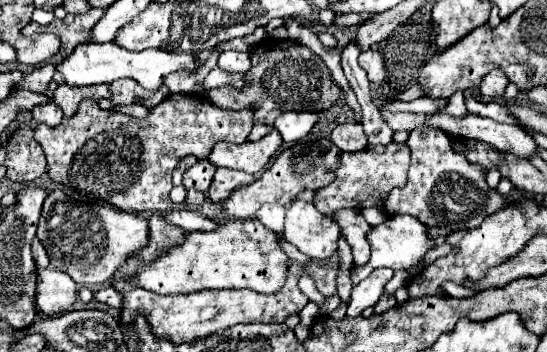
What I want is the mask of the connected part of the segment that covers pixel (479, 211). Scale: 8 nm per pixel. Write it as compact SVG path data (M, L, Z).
M422 126L412 130L406 144L412 150L408 184L404 188L394 188L384 202L388 216L410 214L426 226L444 226L456 232L478 226L480 218L486 218L506 206L504 196L488 188L486 172L478 164L470 164L462 152L456 152L452 148L452 138L448 138L444 132Z

